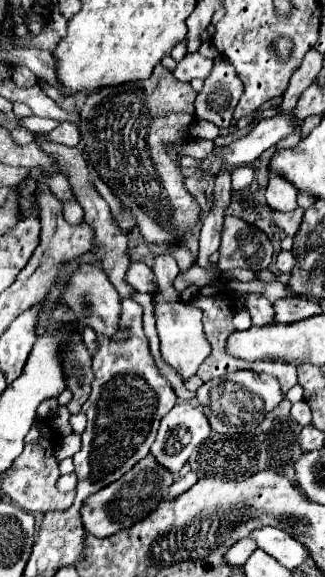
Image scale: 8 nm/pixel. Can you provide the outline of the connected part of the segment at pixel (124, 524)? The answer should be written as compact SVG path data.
M153 455L143 457L143 461L139 461L139 465L131 469L131 473L125 473L119 481L115 481L115 485L109 485L107 489L95 493L95 497L91 497L87 505L83 505L81 517L87 533L95 537L109 537L143 521L163 501L163 495L173 481L175 481L173 473L159 465Z

